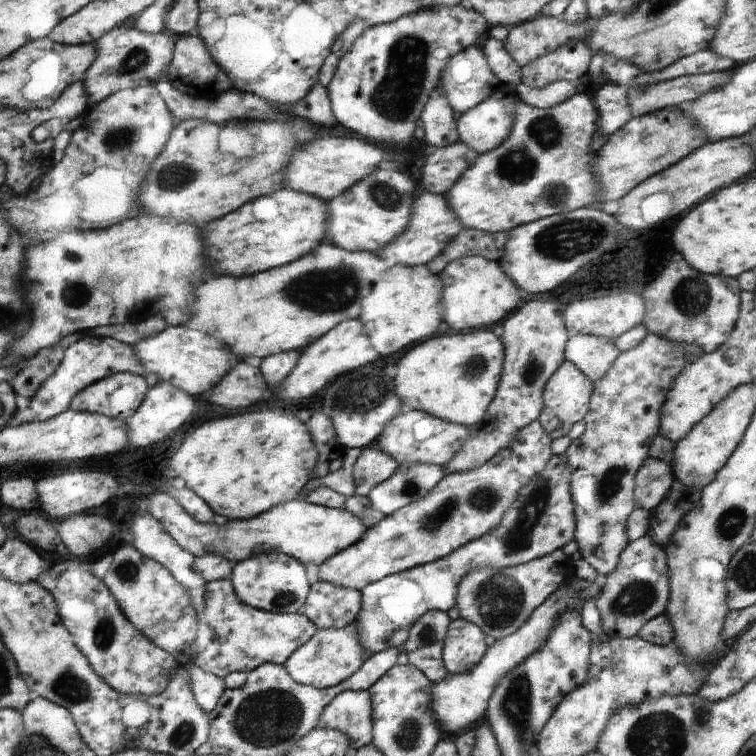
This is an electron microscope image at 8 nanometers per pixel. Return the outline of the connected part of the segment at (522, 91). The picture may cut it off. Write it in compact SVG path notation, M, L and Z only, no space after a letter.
M520 81L515 91L520 100L539 109L549 109L560 105L561 102L574 97L574 94L576 94L574 84L566 81L551 82L542 88L532 88Z

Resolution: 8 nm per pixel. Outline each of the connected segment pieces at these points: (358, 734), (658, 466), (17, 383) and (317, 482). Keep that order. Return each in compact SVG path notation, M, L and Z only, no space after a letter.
M345 691L326 706L321 720L318 722L320 730L338 730L346 734L350 741L350 753L368 746L373 740L373 699L368 691Z
M648 456L635 476L634 504L650 512L657 508L672 489L676 476L673 467L662 459Z
M57 343L56 346L50 346L46 350L42 350L40 354L36 354L34 358L30 358L12 382L15 394L29 399L36 396L38 388L60 366L60 362L64 358L64 349L62 344Z
M345 448L342 454L342 467L335 472L328 472L324 477L314 478L305 490L305 494L314 488L324 485L342 496L350 497L355 495L355 484L352 472L354 472L354 463L358 460L361 448Z

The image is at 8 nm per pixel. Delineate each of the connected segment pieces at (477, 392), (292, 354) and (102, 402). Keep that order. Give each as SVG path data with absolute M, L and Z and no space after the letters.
M472 330L438 335L413 346L398 362L394 384L405 409L419 410L436 418L474 429L492 402L504 360L502 340L492 330Z
M295 350L264 357L259 369L262 371L268 386L274 388L288 380L289 374L297 368L300 358L300 352Z
M131 372L116 373L82 389L74 397L70 409L125 420L145 401L146 390L148 386L143 376Z

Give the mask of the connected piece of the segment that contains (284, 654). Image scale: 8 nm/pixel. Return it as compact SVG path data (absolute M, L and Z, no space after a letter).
M229 578L208 581L206 608L197 618L197 641L190 646L190 662L220 678L234 672L249 673L265 663L283 665L297 649L314 636L317 625L300 613L271 613L250 608L238 598Z

